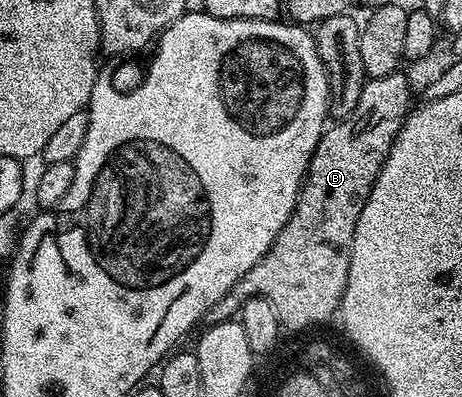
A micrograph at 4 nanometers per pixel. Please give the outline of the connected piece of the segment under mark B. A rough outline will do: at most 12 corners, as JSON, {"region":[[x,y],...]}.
{"region":[[367,78],[289,220],[206,316],[269,300],[291,332],[343,300],[357,216],[412,106]]}

